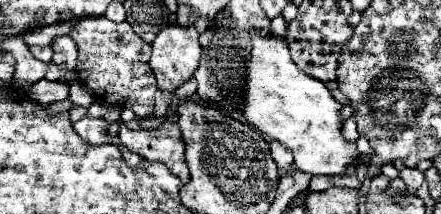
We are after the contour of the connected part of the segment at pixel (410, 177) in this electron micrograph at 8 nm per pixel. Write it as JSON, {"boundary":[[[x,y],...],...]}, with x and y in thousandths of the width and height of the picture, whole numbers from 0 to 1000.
{"boundary":[[[898,752],[898,771],[893,771],[893,780],[902,790],[907,836],[921,855],[925,893],[930,893],[930,902],[943,902],[943,883],[948,883],[948,874],[957,864],[957,846],[961,846],[961,808],[957,808],[957,799],[948,799],[943,780],[925,790],[921,771],[907,771],[907,752]]]}

